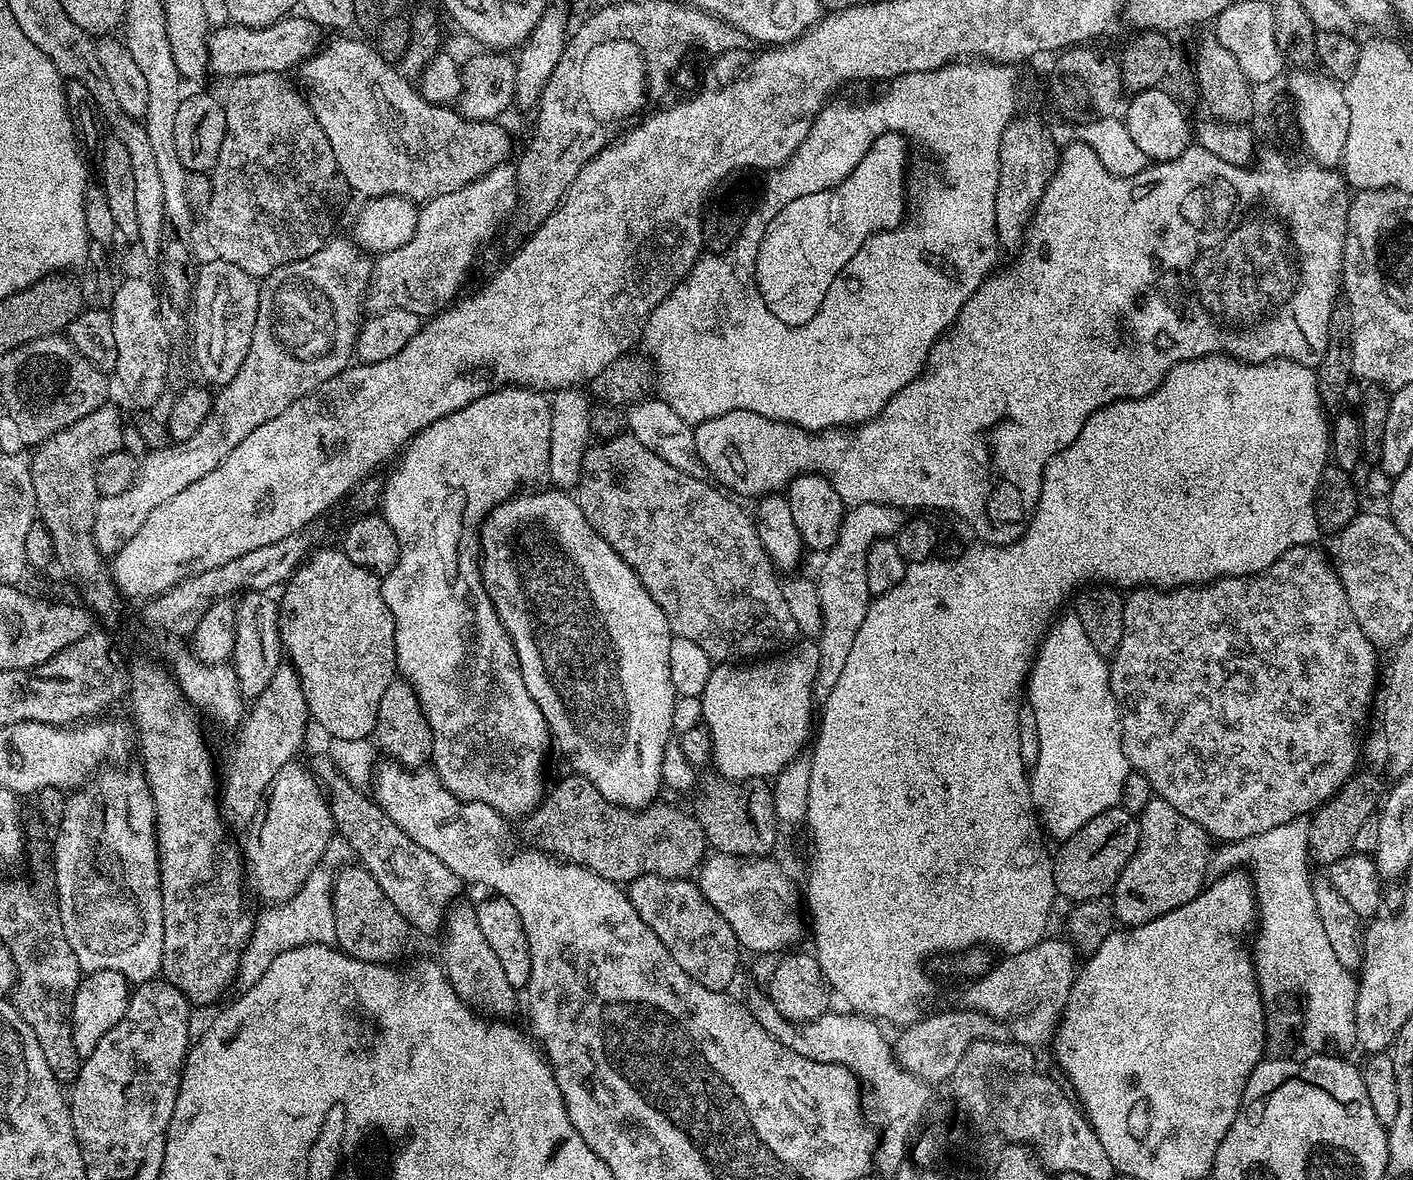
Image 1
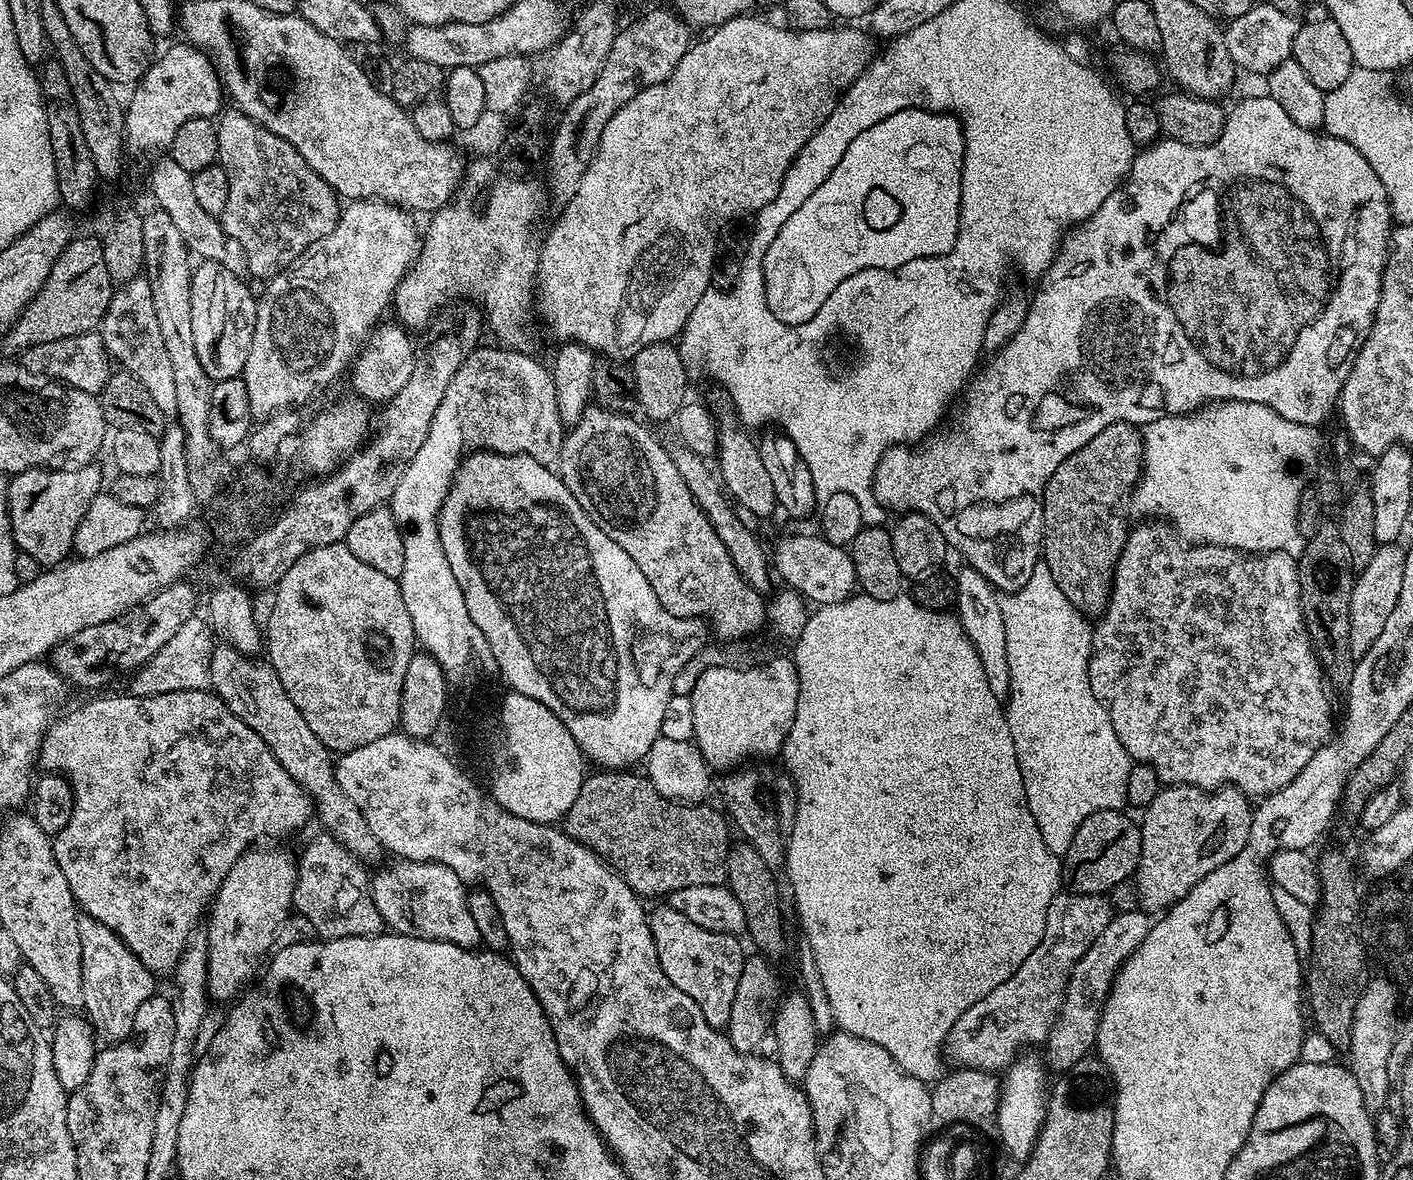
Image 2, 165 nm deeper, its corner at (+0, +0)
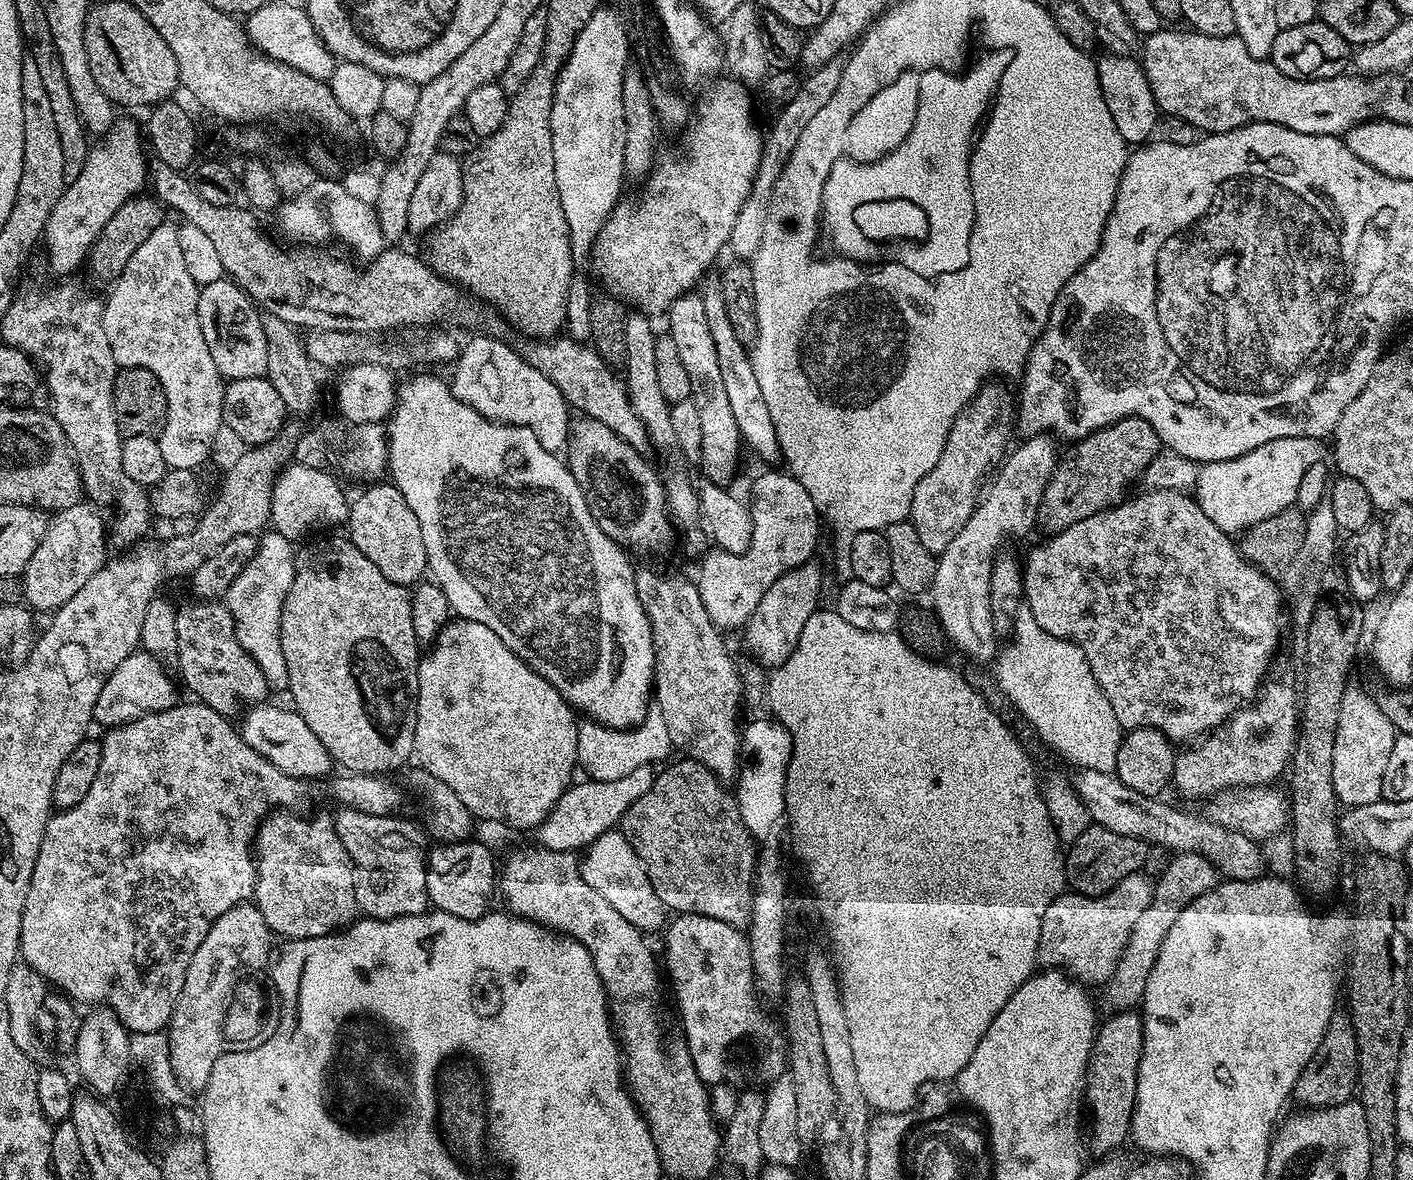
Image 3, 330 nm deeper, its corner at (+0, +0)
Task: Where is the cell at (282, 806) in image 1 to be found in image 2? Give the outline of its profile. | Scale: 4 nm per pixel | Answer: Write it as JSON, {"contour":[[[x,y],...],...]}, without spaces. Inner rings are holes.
{"contour":[[[276,848],[269,852],[255,851],[242,853],[238,862],[234,862],[230,874],[226,874],[210,905],[212,917],[208,920],[206,935],[208,994],[213,1001],[232,1002],[241,995],[240,987],[255,974],[260,959],[262,964],[265,957],[273,951],[276,932],[293,907],[292,895],[296,889],[294,856],[288,852],[279,852]]]}

